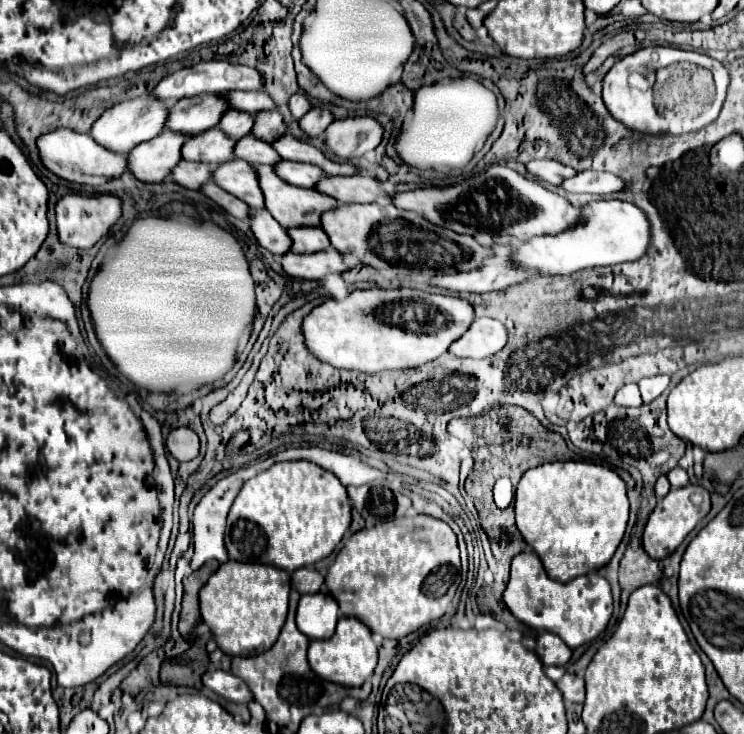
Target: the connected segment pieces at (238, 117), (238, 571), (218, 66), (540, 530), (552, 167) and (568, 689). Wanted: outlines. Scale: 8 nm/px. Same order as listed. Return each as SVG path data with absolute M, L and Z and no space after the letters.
M228 109L228 111L224 111L224 119L220 119L218 127L220 127L228 137L232 137L234 141L238 141L238 139L242 139L244 135L250 133L252 123L254 123L252 115L244 113L244 111Z
M226 561L200 589L200 615L218 647L230 657L256 657L268 651L286 621L290 575L272 565Z
M204 61L194 67L180 69L168 77L164 77L154 89L152 95L164 103L174 103L184 97L194 97L194 95L206 95L206 93L222 93L222 91L264 91L262 87L262 77L256 69L246 67L246 65L232 65L228 61Z
M569 460L528 469L516 487L514 503L516 528L556 581L572 581L604 567L620 545L628 523L626 483L602 464Z
M540 159L540 161L530 161L526 163L526 169L528 173L536 175L538 179L550 183L550 185L560 185L564 179L576 175L576 171L572 167L566 167L558 161L552 161L552 159Z
M566 673L556 685L562 691L566 701L570 701L570 703L584 703L584 679L582 677Z

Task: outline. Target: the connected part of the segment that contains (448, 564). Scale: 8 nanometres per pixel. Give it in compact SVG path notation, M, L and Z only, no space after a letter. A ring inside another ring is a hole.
M414 515L384 521L372 529L354 533L336 555L334 565L328 569L326 589L338 601L340 613L344 617L356 617L372 633L378 633L384 639L402 639L408 633L420 629L424 623L430 623L432 619L438 619L446 613L456 593L458 581L460 553L456 533L440 519L434 519L430 515ZM430 523L434 525L434 531L430 531Z

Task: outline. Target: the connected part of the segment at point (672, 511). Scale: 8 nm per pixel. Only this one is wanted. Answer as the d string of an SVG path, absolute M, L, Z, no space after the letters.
M686 485L680 489L672 489L664 499L658 501L644 529L644 551L652 559L664 559L674 553L674 549L686 539L686 535L702 521L702 517L710 511L710 495L700 485Z

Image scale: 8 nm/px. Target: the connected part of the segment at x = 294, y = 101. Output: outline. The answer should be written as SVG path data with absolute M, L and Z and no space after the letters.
M304 93L292 95L292 99L288 101L288 107L290 107L292 117L294 117L294 119L300 119L304 113L310 111L310 99L308 99Z

